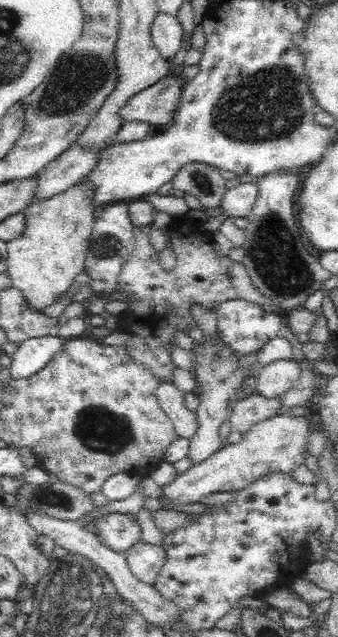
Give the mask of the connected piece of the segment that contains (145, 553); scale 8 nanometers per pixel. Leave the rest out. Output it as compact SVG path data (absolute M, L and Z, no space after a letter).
M140 541L127 549L125 553L133 576L144 583L153 585L166 560L165 549Z

